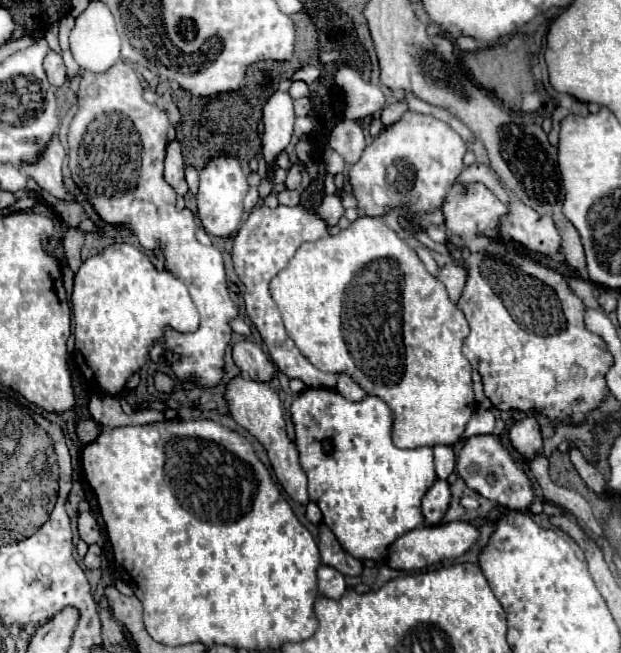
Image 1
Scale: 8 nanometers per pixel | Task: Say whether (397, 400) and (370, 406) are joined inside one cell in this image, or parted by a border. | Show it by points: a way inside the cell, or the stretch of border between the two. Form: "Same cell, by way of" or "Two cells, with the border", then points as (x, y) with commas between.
Two cells, with the border (368, 394), (380, 397), (391, 408), (394, 415), (393, 443), (397, 447), (401, 449), (416, 449), (429, 446), (433, 448)

